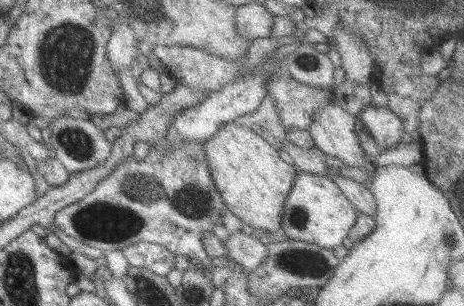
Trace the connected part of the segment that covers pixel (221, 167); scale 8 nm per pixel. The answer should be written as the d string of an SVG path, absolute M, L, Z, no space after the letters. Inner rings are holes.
M235 122L224 123L202 144L208 171L219 199L242 225L248 225L254 232L280 232L281 213L285 198L291 189L296 171L283 162L260 136Z

